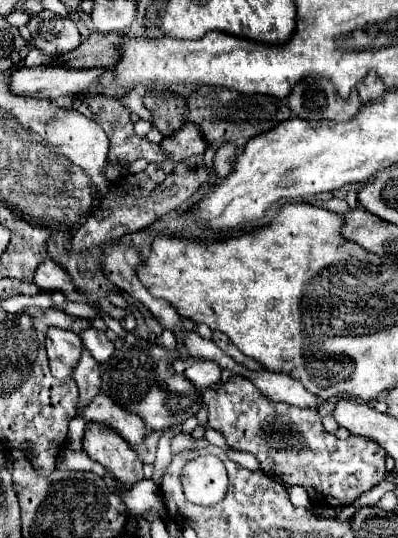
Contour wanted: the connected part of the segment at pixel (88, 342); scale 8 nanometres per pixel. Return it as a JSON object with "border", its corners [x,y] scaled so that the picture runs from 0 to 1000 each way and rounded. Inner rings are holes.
{"border":[[[234,608],[214,612],[204,619],[204,630],[209,630],[209,641],[214,649],[229,652],[229,660],[249,671],[249,675],[264,675],[279,660],[284,660],[284,638],[264,626],[259,615],[244,615]]]}

